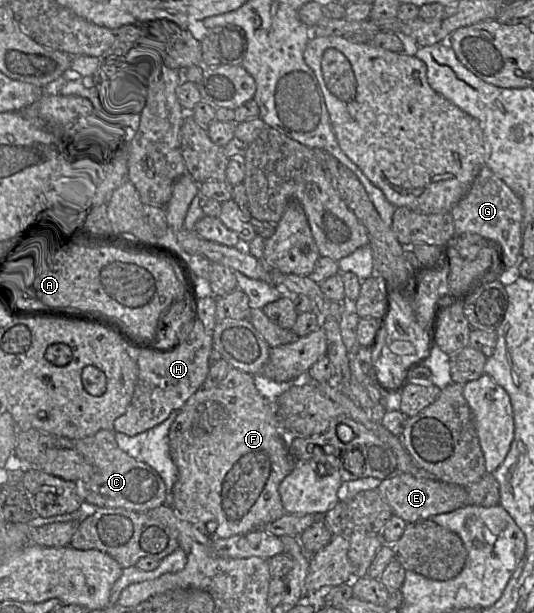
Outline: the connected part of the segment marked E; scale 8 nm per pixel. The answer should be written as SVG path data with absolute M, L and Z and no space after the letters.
M401 473L381 480L377 490L391 507L393 515L407 523L425 520L467 505L496 506L500 501L499 484L492 473L485 473L477 481L464 486L447 483L437 478L417 478L411 474Z

